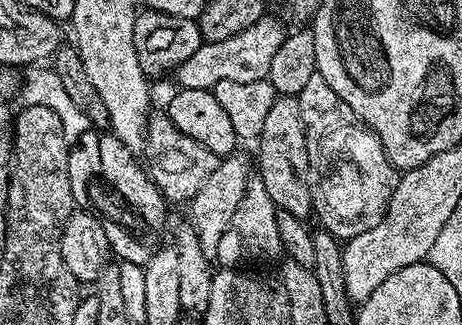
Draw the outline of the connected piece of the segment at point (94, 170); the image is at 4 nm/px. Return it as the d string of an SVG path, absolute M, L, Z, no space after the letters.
M90 130L72 141L69 173L74 205L99 218L112 255L118 261L144 266L163 247L167 201L137 159L112 131Z

